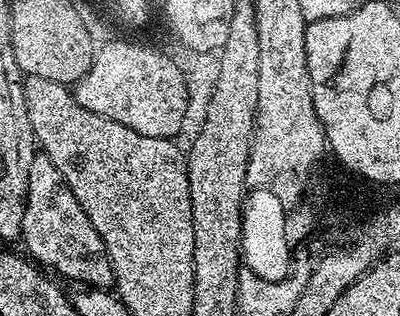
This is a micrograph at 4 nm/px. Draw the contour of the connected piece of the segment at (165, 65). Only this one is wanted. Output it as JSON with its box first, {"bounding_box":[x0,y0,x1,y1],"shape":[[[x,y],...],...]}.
{"bounding_box":[73,41,187,139],"shape":[[[107,41],[95,51],[86,75],[80,78],[73,92],[81,107],[89,107],[105,119],[113,119],[141,135],[175,139],[180,136],[181,119],[185,116],[187,103],[186,79],[176,64],[162,48],[154,49],[151,45],[138,45],[135,41]]]}

